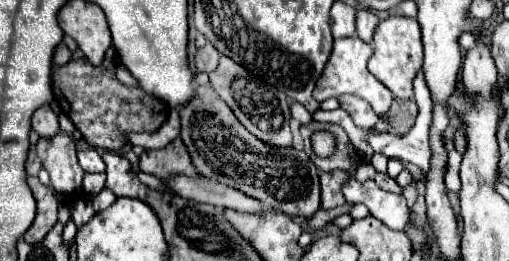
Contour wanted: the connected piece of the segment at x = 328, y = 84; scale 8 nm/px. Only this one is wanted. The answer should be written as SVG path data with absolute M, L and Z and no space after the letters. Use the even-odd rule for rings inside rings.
M356 35L346 37L346 39L334 39L332 55L326 63L326 69L324 69L322 77L318 79L318 85L314 89L314 97L318 101L324 101L328 97L340 97L344 93L358 95L372 105L376 115L384 115L388 111L390 103L392 103L392 93L366 69L366 63L368 63L370 55L372 55L372 47L368 43L364 43L362 39L358 39Z

